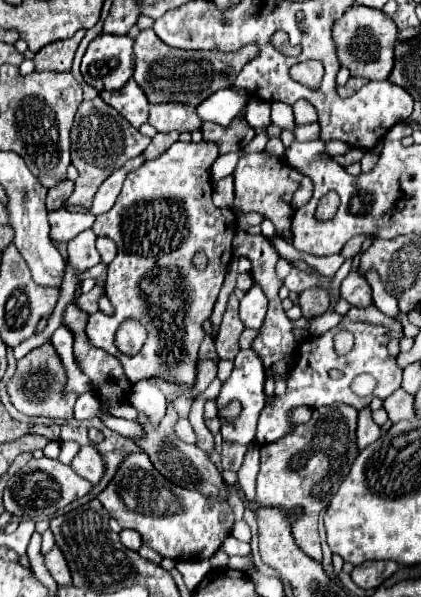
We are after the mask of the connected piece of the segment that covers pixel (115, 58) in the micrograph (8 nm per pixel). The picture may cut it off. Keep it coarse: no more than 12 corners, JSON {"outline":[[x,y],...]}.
{"outline":[[96,36],[82,76],[98,92],[120,90],[134,72],[128,36]]}

